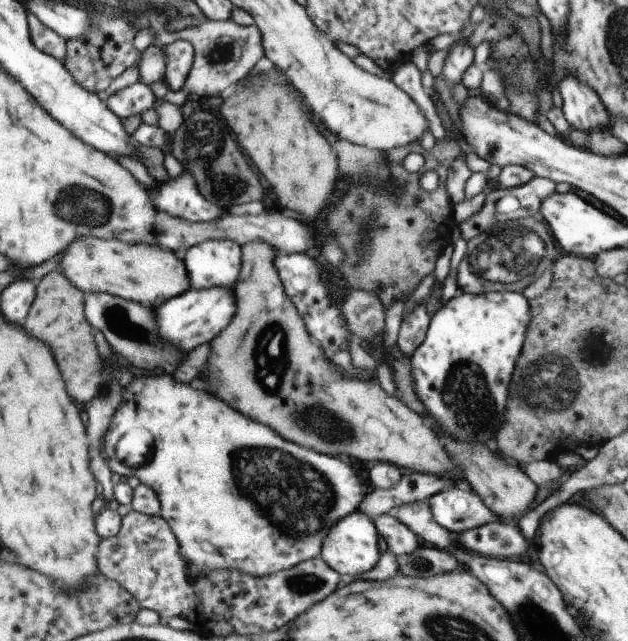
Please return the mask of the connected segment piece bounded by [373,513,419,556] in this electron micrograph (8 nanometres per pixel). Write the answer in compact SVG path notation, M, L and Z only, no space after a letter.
M394 513L383 514L373 521L383 540L385 540L386 550L392 555L403 556L403 554L409 554L419 546L415 534L407 526L403 526L394 517Z

